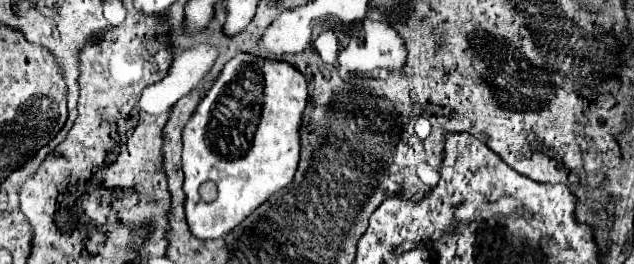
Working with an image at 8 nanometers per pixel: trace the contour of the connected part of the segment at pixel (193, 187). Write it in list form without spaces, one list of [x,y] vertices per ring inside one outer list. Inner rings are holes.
[[[248,52],[236,54],[220,72],[216,84],[208,96],[198,104],[194,116],[184,128],[184,210],[190,232],[200,240],[216,240],[232,232],[244,218],[248,218],[260,204],[264,204],[274,192],[288,186],[294,178],[300,160],[300,130],[302,114],[308,104],[308,84],[304,74],[284,62],[262,56],[252,56]],[[212,180],[218,186],[218,198],[214,202],[204,202],[198,194],[202,182]]]

